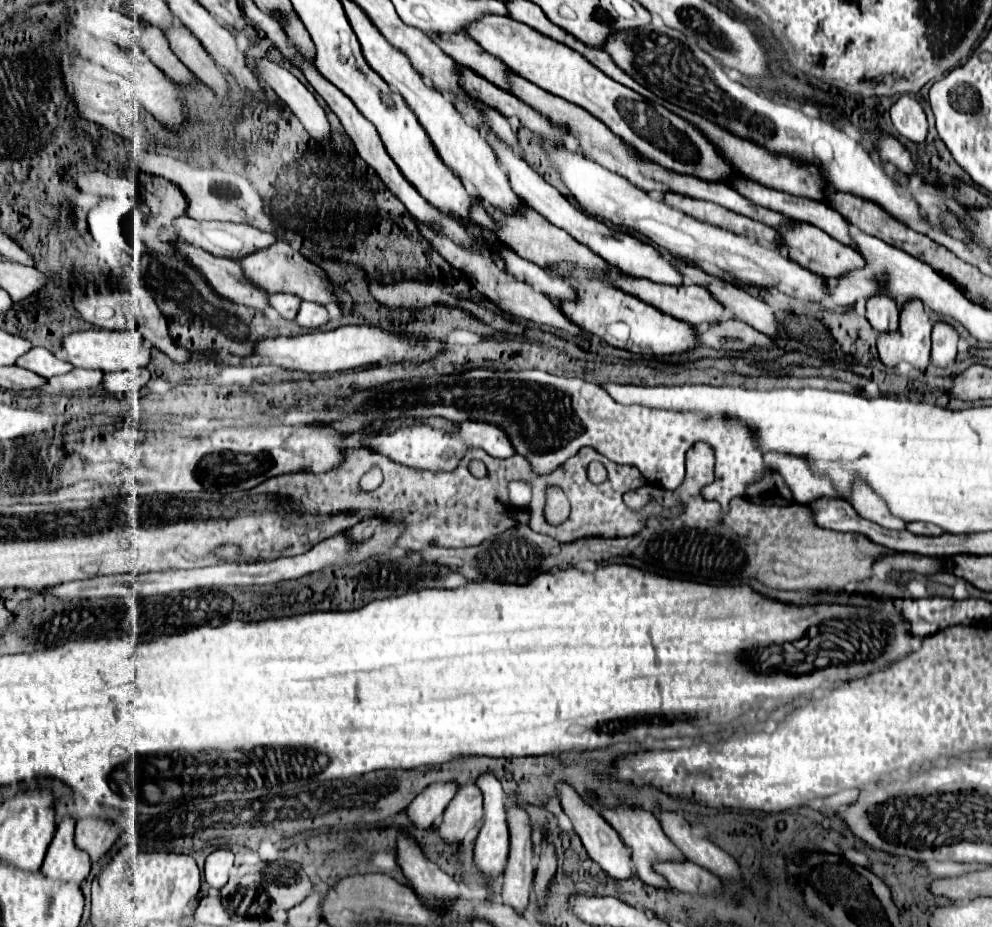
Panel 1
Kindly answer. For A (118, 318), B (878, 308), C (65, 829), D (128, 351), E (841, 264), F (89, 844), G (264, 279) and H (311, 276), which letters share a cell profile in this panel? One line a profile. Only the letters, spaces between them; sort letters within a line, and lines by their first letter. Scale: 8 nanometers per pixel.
A
B
C
D
E
F
G H

